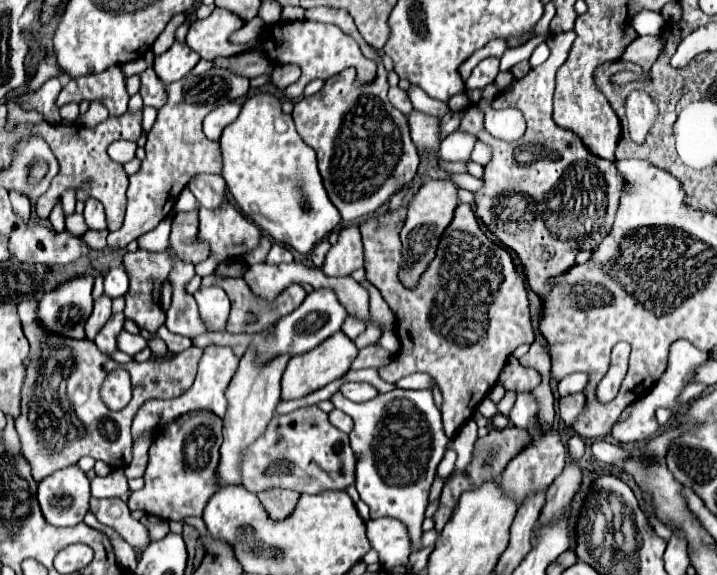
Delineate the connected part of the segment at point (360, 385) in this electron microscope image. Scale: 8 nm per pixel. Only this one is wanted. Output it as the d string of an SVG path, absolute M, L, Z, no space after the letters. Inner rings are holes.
M345 382L339 392L353 402L367 402L377 396L377 390L367 382Z

